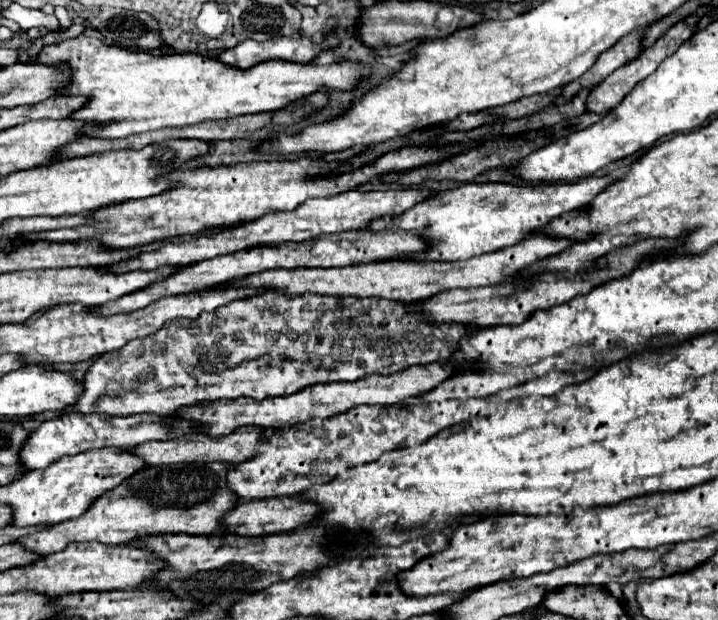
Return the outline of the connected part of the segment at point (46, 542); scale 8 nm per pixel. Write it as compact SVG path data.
M225 462L167 464L139 470L133 478L105 492L83 516L23 536L19 542L27 550L53 554L65 550L71 542L97 540L103 544L127 544L145 534L223 534L225 530L219 530L219 518L227 514L231 502L237 502L227 486L227 470L229 464Z

